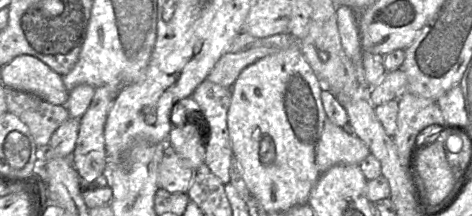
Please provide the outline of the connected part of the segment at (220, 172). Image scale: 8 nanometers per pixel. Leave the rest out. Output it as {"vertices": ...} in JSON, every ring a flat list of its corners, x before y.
{"vertices":[[205,79,191,95,200,108,207,130,204,163,224,185,230,182,233,151,227,126,231,88]]}

